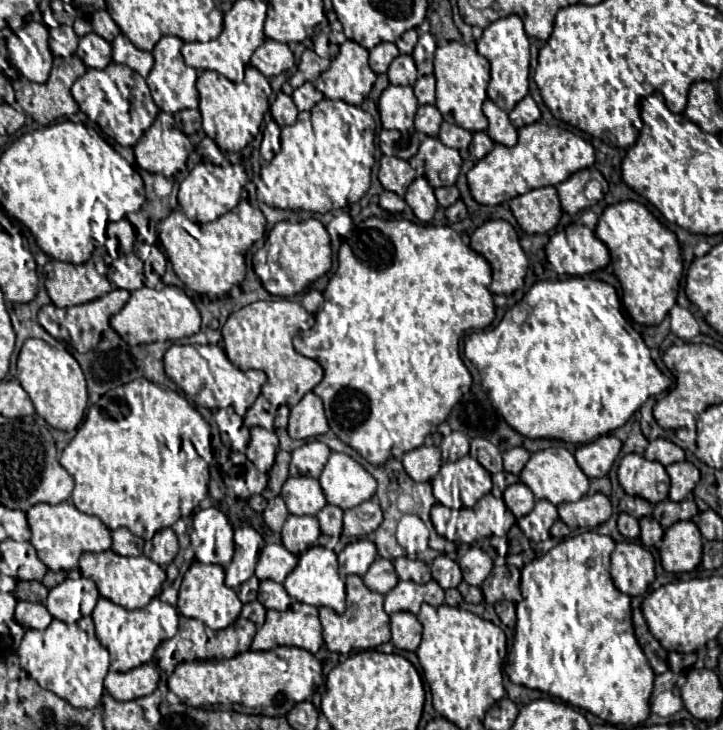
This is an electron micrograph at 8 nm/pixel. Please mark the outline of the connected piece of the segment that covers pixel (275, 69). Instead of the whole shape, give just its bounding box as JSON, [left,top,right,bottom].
[250,39,294,77]

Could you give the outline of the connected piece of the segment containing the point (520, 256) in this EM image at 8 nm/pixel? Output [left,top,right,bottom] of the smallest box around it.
[470,219,528,295]

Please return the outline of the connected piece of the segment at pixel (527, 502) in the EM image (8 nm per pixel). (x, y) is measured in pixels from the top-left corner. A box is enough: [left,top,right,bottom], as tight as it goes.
[504,483,536,519]

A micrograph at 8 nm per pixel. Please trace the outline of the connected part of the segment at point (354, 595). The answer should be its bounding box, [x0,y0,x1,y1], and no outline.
[320,575,390,653]

